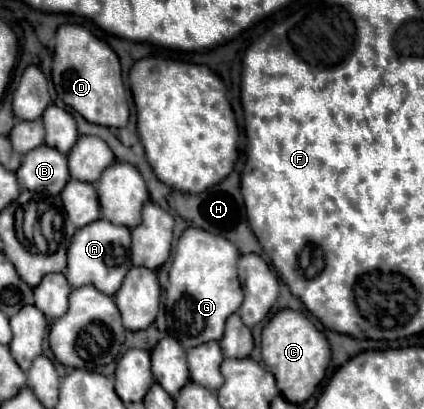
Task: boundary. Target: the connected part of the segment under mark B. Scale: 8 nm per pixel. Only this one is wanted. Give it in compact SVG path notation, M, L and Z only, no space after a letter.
M34 148L22 158L20 168L16 170L16 178L18 184L30 192L60 194L70 178L66 156L56 152L56 148Z

